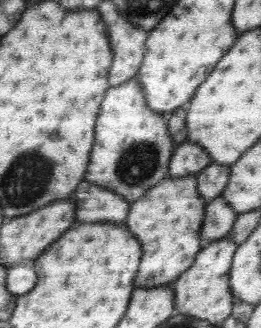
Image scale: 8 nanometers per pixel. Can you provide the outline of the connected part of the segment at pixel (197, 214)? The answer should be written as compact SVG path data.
M168 175L130 205L125 227L129 227L143 249L135 287L168 287L193 265L197 253L202 249L200 230L207 203L197 191L195 176L173 179Z

